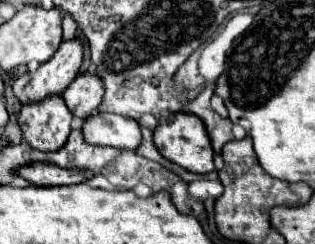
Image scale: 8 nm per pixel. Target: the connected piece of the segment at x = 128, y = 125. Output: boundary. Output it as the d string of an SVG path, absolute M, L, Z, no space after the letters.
M96 113L82 125L84 137L94 145L110 145L118 149L136 149L142 141L140 125L132 117L114 113Z

